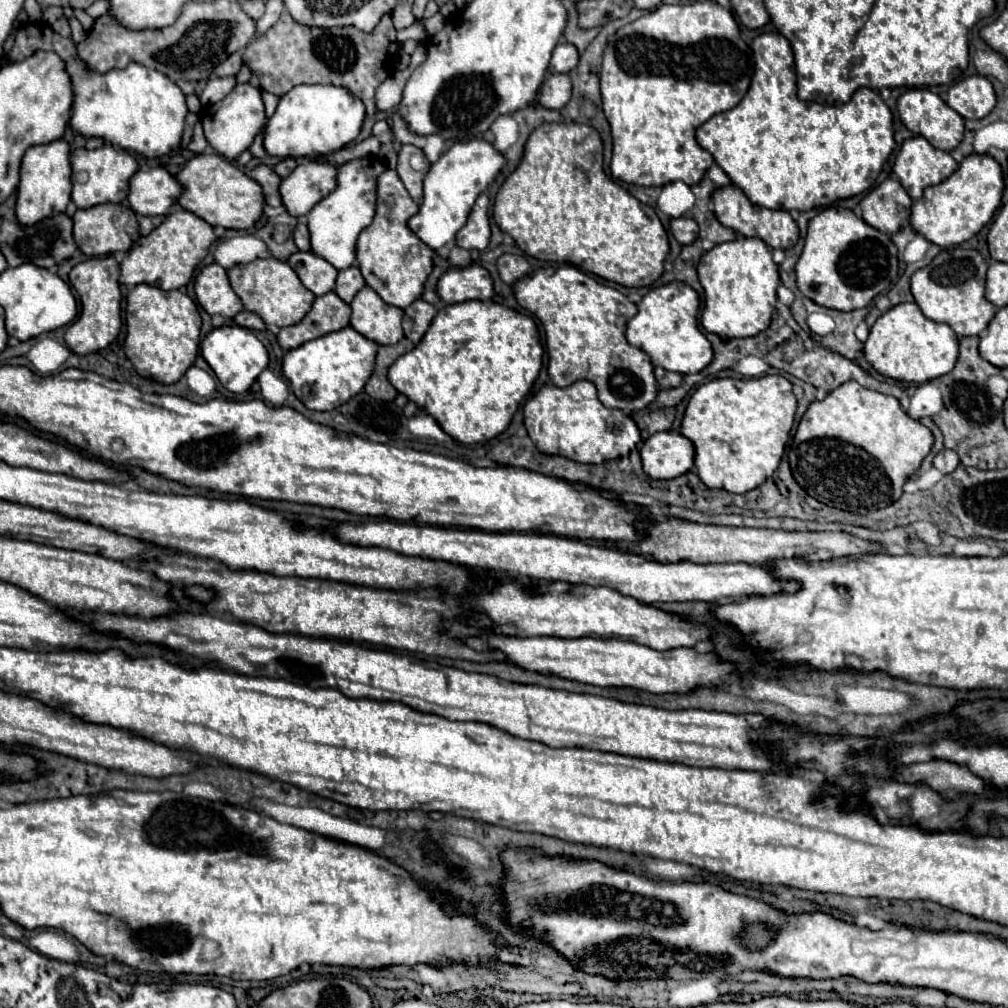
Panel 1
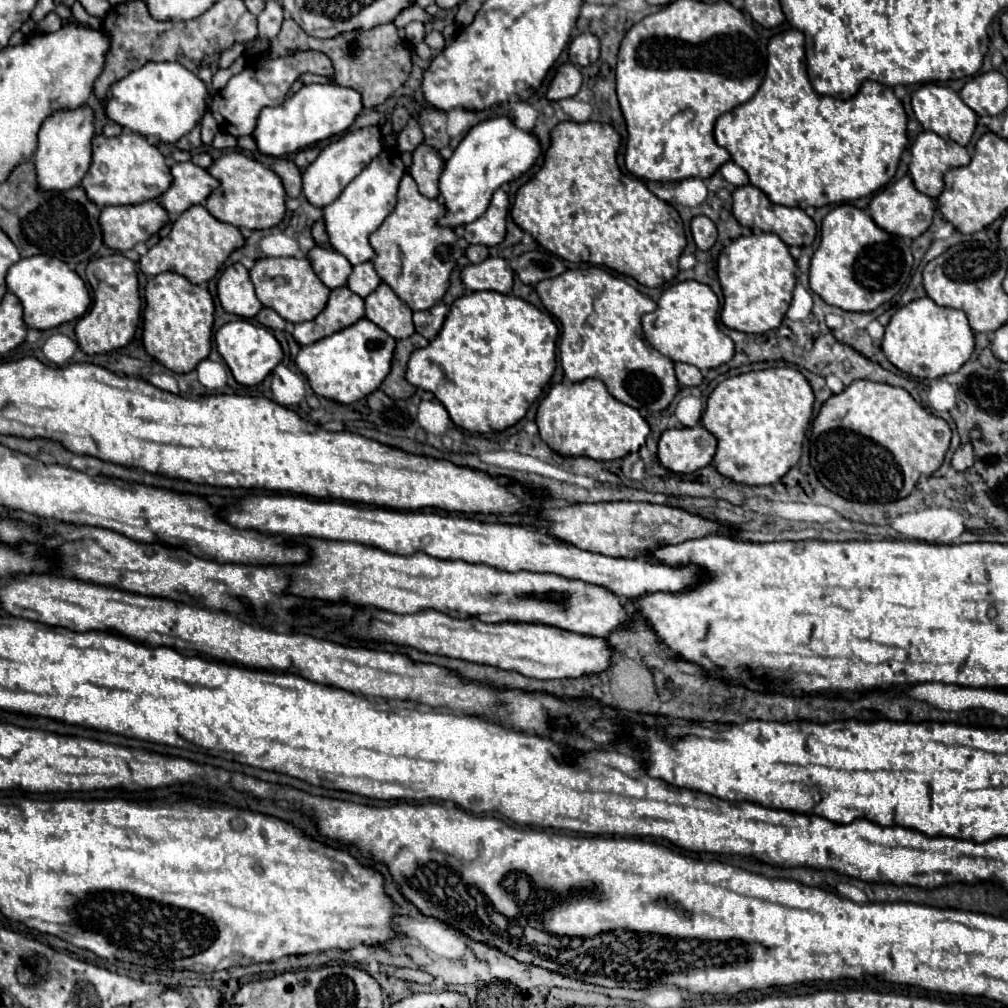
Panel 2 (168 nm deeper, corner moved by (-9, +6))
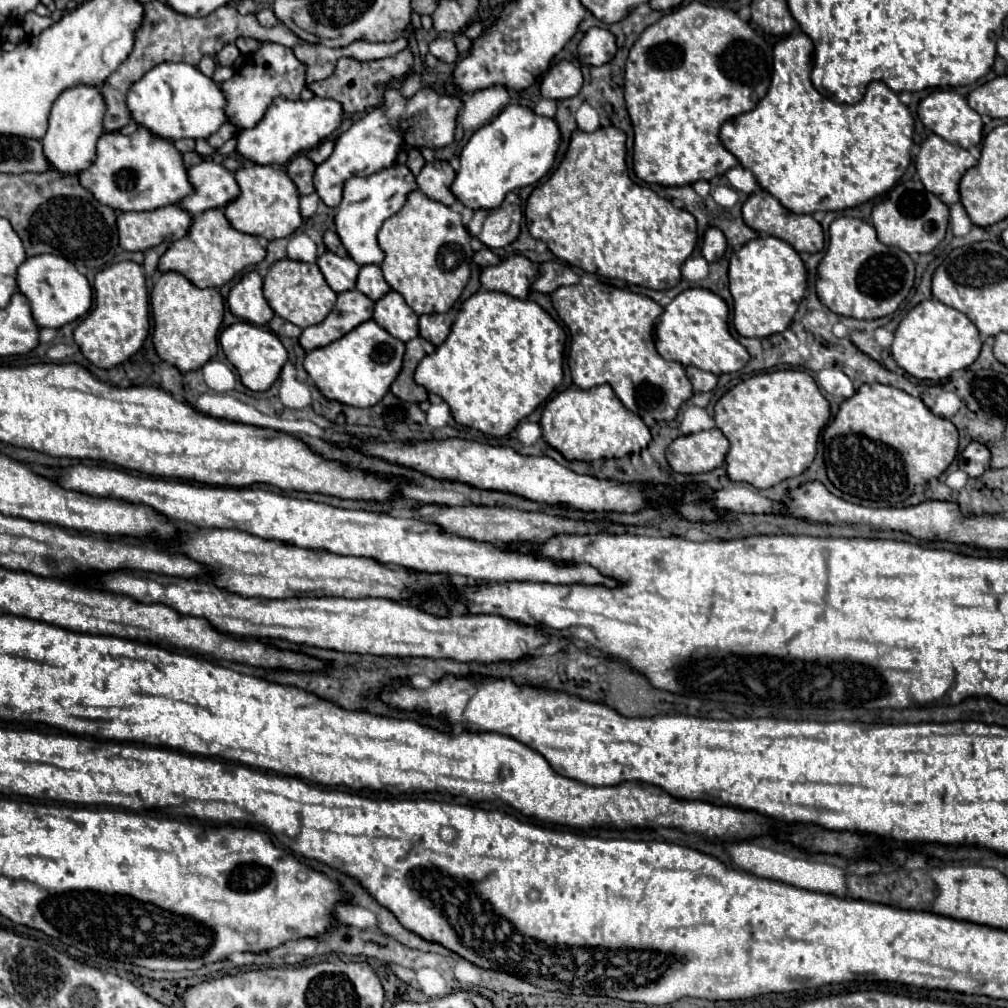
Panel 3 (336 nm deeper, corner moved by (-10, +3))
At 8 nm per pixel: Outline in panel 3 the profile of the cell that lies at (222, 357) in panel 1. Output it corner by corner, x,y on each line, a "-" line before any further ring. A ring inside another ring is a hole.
239,321
231,327
227,327
221,333
219,341
221,341
221,347
223,347
227,359
237,369
241,383
251,391
267,391
275,383
275,379
279,377
283,365
287,363
287,351
283,347
283,343
267,327
257,327
253,323

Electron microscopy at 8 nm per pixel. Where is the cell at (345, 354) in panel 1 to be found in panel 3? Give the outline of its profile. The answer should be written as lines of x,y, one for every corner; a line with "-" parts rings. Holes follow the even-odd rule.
371,319
361,323
341,339
329,343
327,347
309,351
303,367
327,399
351,407
373,407
387,395
391,383
397,379
403,355
405,343
395,339
393,335
387,335
387,331
383,331
383,327
379,327

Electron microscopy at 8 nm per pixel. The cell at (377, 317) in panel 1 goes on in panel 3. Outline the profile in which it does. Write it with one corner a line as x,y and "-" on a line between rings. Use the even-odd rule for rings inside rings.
395,291
387,293
383,299
375,303
373,319
403,343
419,335
419,317
405,303
405,299

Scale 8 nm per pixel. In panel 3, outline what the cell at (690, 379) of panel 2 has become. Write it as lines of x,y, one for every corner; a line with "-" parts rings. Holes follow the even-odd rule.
685,367
685,371
687,371
689,381
693,383
695,393
707,393
717,385
717,375
713,375
713,373
701,371
697,367

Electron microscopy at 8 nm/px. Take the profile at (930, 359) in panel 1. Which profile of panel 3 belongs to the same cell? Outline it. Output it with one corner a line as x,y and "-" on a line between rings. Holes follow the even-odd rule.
927,299
911,309
895,331
895,341
891,345
893,359
901,369
917,379
939,381
949,377
953,371
967,369
981,351
977,327
957,309
943,305
937,299

